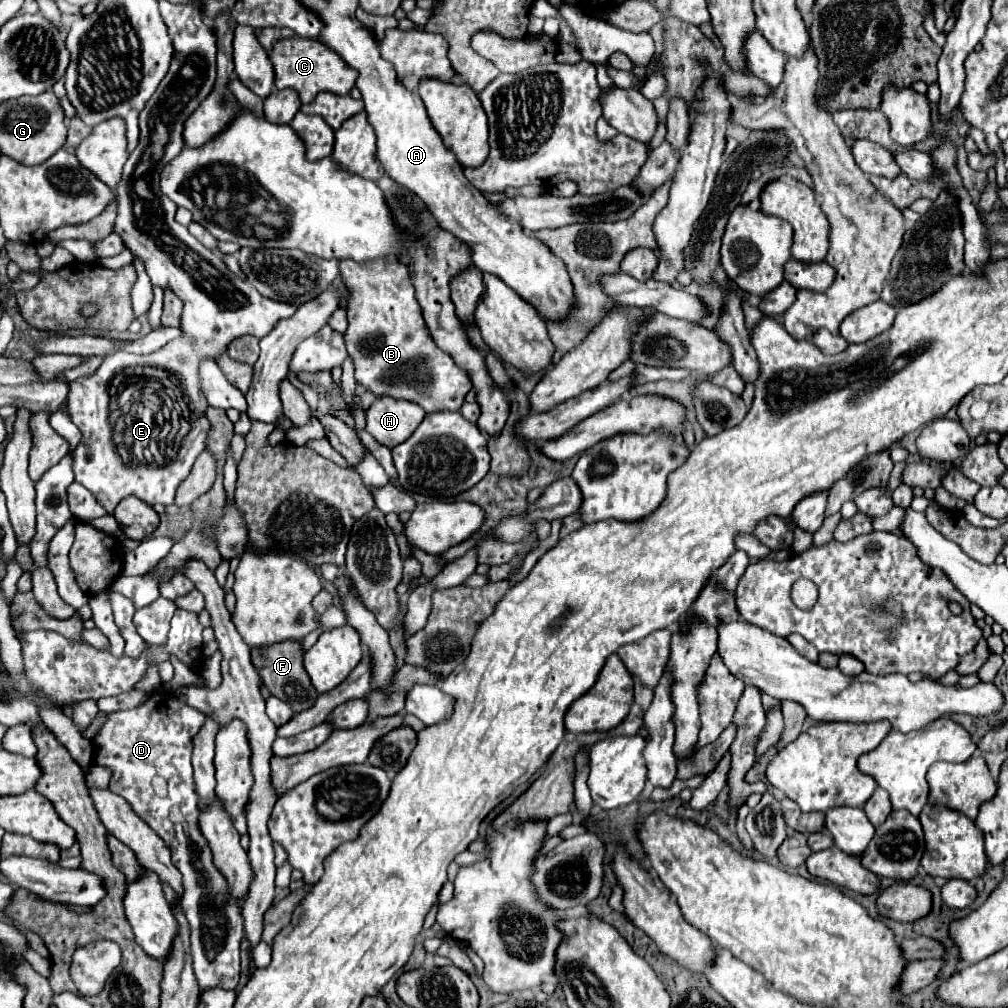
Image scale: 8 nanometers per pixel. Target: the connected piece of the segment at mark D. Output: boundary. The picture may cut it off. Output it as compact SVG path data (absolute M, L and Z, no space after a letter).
M155 692L149 700L133 710L113 712L105 716L103 726L99 728L97 736L91 740L95 748L93 764L111 770L109 790L113 794L123 796L133 812L147 822L155 834L167 844L173 856L173 864L183 874L183 888L185 894L181 898L183 912L191 926L191 958L193 958L193 972L199 982L199 990L209 990L213 986L221 986L223 990L235 990L239 984L239 944L243 938L243 916L241 908L235 904L235 898L227 892L227 884L223 876L211 862L211 850L207 840L199 830L199 808L197 796L193 790L193 768L191 768L191 752L193 752L193 736L203 728L207 716L191 706L185 706L175 698L175 694Z

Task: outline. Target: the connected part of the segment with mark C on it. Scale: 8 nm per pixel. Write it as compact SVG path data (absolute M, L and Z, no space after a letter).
M295 36L295 38L279 40L279 42L275 42L273 50L269 52L269 58L275 68L275 86L279 90L293 88L299 94L301 104L311 102L323 90L333 92L333 94L349 94L357 80L357 70L347 66L337 52L333 52L327 44L323 44L321 40L315 40L315 38L297 38Z

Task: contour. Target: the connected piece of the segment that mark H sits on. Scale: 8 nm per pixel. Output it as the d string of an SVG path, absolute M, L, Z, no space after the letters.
M391 396L375 398L367 408L367 432L383 446L393 448L405 442L425 418L421 406L415 402L395 400Z

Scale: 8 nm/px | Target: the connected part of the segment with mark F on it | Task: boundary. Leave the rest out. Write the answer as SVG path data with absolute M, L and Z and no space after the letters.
M287 640L287 642L275 644L275 646L263 646L259 650L251 650L251 662L257 668L265 688L269 690L269 694L273 694L273 696L281 698L283 702L287 702L293 708L293 712L307 710L315 704L319 694L313 688L311 680L309 680L309 676L303 668L303 652L301 652L299 642Z

